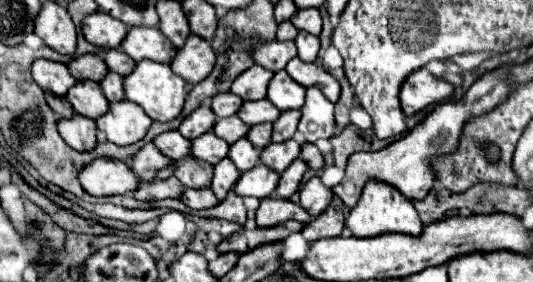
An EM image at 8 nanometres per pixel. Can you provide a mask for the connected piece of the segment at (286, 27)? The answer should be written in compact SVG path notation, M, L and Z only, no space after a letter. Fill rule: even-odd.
M286 20L286 22L280 22L280 24L278 24L278 32L276 32L276 38L278 38L278 40L294 40L296 34L298 34L298 30L294 28L292 22Z

